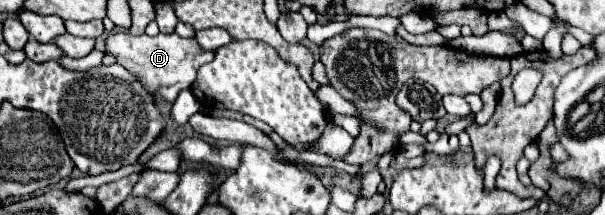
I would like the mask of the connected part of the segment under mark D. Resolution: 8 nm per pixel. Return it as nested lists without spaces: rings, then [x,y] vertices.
[[[128,31],[108,37],[106,51],[116,55],[118,63],[126,67],[130,73],[142,77],[142,83],[146,85],[146,89],[150,89],[152,95],[164,97],[168,101],[176,101],[178,93],[182,89],[188,89],[194,83],[198,67],[212,61],[216,53],[216,51],[202,49],[196,39],[182,39],[176,33],[172,35],[158,33],[156,37],[148,37],[148,35],[134,37]]]

